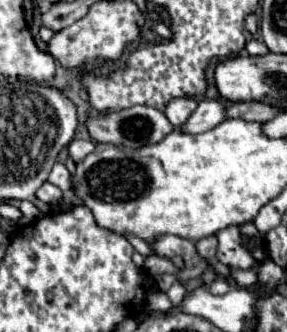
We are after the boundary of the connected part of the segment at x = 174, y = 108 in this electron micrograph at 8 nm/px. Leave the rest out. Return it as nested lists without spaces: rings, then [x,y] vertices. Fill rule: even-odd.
[[[179,97],[179,99],[173,99],[167,109],[165,109],[165,115],[167,119],[171,121],[171,125],[177,127],[177,123],[185,123],[185,119],[189,119],[189,115],[195,111],[197,107],[197,101],[195,99],[185,99],[185,97]]]

